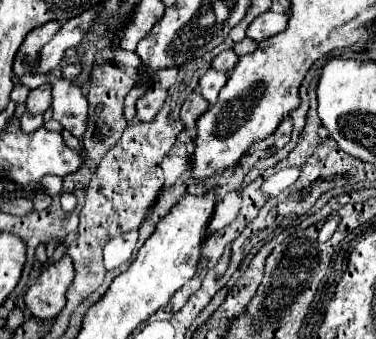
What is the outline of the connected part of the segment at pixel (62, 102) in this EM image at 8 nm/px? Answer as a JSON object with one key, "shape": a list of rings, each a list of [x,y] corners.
{"shape":[[[55,73],[19,77],[21,84],[33,90],[42,84],[51,83],[53,87],[53,119],[57,119],[67,131],[71,131],[77,139],[83,137],[87,127],[87,99],[81,93],[79,85],[57,77]]]}

